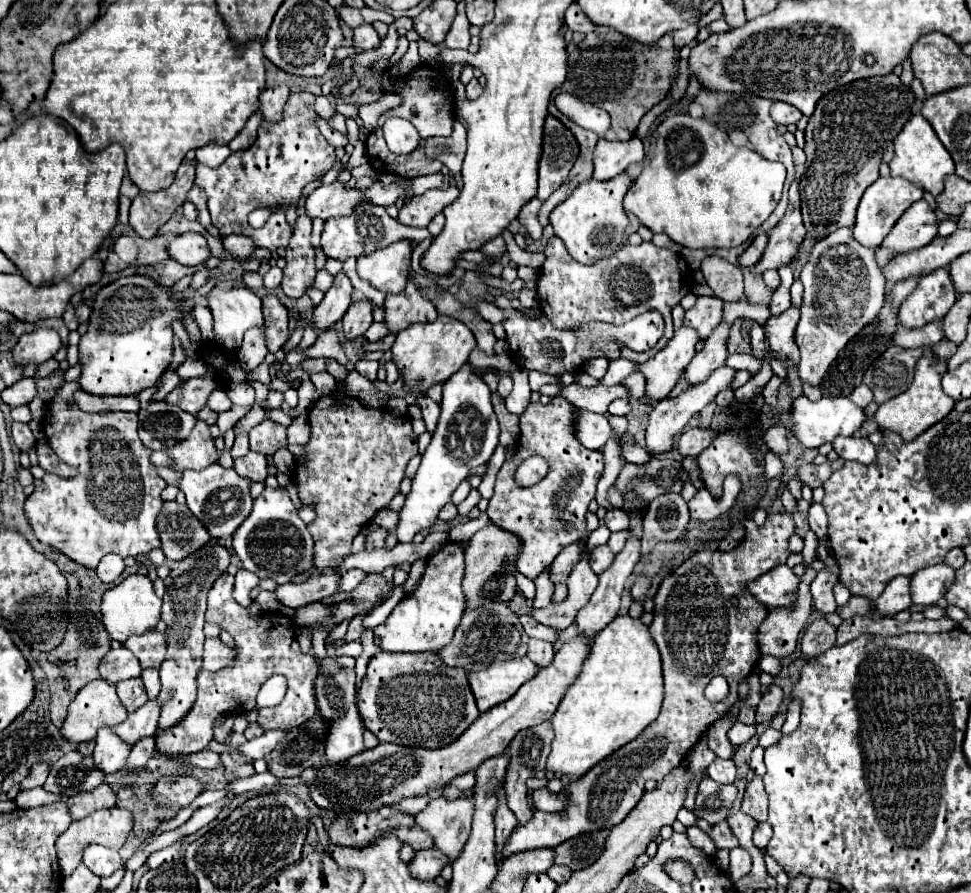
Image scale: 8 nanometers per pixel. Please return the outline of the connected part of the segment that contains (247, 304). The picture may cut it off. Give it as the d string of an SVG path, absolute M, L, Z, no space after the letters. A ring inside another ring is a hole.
M214 287L208 293L208 309L214 317L214 337L230 353L236 353L244 333L262 321L262 301L246 287L228 291Z

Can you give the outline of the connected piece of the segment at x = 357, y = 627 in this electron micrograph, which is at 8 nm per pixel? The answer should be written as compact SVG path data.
M358 615L356 619L352 619L352 623L350 623L350 627L348 627L348 633L346 633L346 637L344 637L342 641L336 641L336 643L360 641L360 635L362 635L362 631L364 631L364 627L362 627L362 619L364 619L364 615Z

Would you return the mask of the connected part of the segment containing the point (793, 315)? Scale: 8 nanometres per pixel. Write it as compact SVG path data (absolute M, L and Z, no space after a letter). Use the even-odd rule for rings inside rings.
M790 307L784 313L780 313L776 319L768 319L764 327L764 337L770 345L770 357L786 359L790 365L796 365L800 361L798 347L794 343L794 329L800 319L800 309Z

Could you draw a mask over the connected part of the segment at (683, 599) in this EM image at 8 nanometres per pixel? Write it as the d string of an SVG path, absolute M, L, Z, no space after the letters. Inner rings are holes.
M768 513L764 525L756 525L752 517L746 515L742 523L746 535L734 549L720 551L714 543L706 543L664 577L656 591L650 633L660 649L664 667L664 701L658 719L648 725L638 739L614 751L596 763L584 777L568 785L566 813L534 811L530 823L516 827L504 847L504 857L516 851L558 847L580 833L618 825L640 801L644 783L648 779L660 781L678 767L698 743L700 735L734 705L738 681L748 677L760 661L756 629L768 615L768 609L750 595L746 585L776 565L786 563L790 555L788 539L796 529L794 519L788 513ZM716 675L726 677L730 685L728 697L720 703L712 703L704 697L706 685Z

